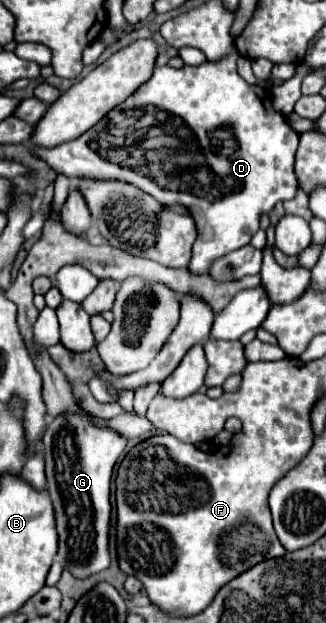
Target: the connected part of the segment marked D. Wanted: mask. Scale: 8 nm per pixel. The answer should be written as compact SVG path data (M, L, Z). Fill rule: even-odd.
M232 45L232 51L228 55L224 55L220 61L204 61L202 65L196 65L196 67L190 67L190 65L184 65L182 69L174 69L174 67L154 67L154 73L152 77L142 83L126 101L122 101L120 105L116 105L104 119L100 119L90 131L86 131L82 137L70 141L70 143L64 143L64 145L58 145L54 149L40 149L40 147L30 147L32 153L36 153L40 159L44 159L50 167L56 169L56 173L64 173L68 175L70 179L96 179L96 181L122 181L122 183L130 183L134 187L138 187L140 191L152 195L158 203L162 205L182 205L190 211L192 219L196 221L196 227L198 227L198 241L194 243L194 249L192 249L192 259L190 259L190 265L188 269L194 273L194 275L200 275L200 273L208 273L212 263L218 259L218 257L224 257L228 255L230 251L236 251L244 245L250 243L250 239L254 237L254 233L260 229L260 215L262 213L270 213L270 209L278 203L278 201L286 201L286 199L292 199L298 191L298 181L296 181L296 175L294 175L294 155L296 155L296 149L298 149L298 133L292 131L292 127L286 123L286 119L282 115L278 115L278 111L274 111L272 107L272 95L268 89L262 89L258 85L250 85L248 81L244 81L238 71L236 71L236 61L238 61L238 51L236 47Z

